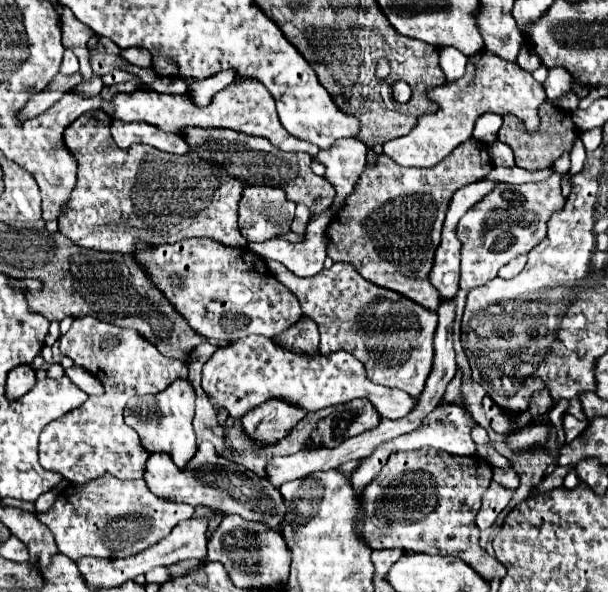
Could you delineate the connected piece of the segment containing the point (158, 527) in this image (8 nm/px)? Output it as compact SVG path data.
M105 475L81 487L67 487L45 513L37 513L37 519L53 531L59 551L69 559L87 555L121 559L159 543L179 521L193 517L193 511L195 507L187 503L173 503L153 495L141 479L121 481Z

